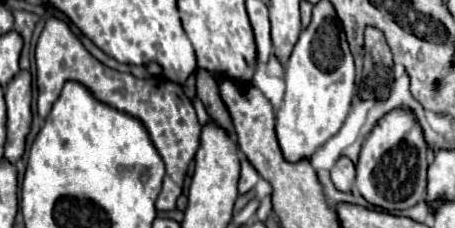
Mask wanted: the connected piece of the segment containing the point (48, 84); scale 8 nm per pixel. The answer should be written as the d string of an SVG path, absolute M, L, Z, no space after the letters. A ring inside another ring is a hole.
M50 16L46 20L46 26L44 26L44 30L38 38L38 44L36 44L34 58L36 58L36 86L38 86L38 114L40 114L40 118L46 118L46 114L50 112L54 98L58 98L58 94L62 90L62 82L76 80L76 82L82 82L84 86L88 86L90 92L98 100L102 100L122 112L128 112L130 116L134 116L146 124L148 134L166 164L166 176L164 176L162 192L156 200L156 208L162 212L174 210L176 198L182 194L182 184L184 184L188 164L200 146L200 132L202 132L202 126L198 124L198 118L194 112L194 106L188 100L188 96L184 94L182 86L174 84L166 78L158 78L158 80L142 78L140 80L128 72L118 72L118 70L112 70L112 68L100 64L82 46L82 42L70 32L68 24L56 16Z

